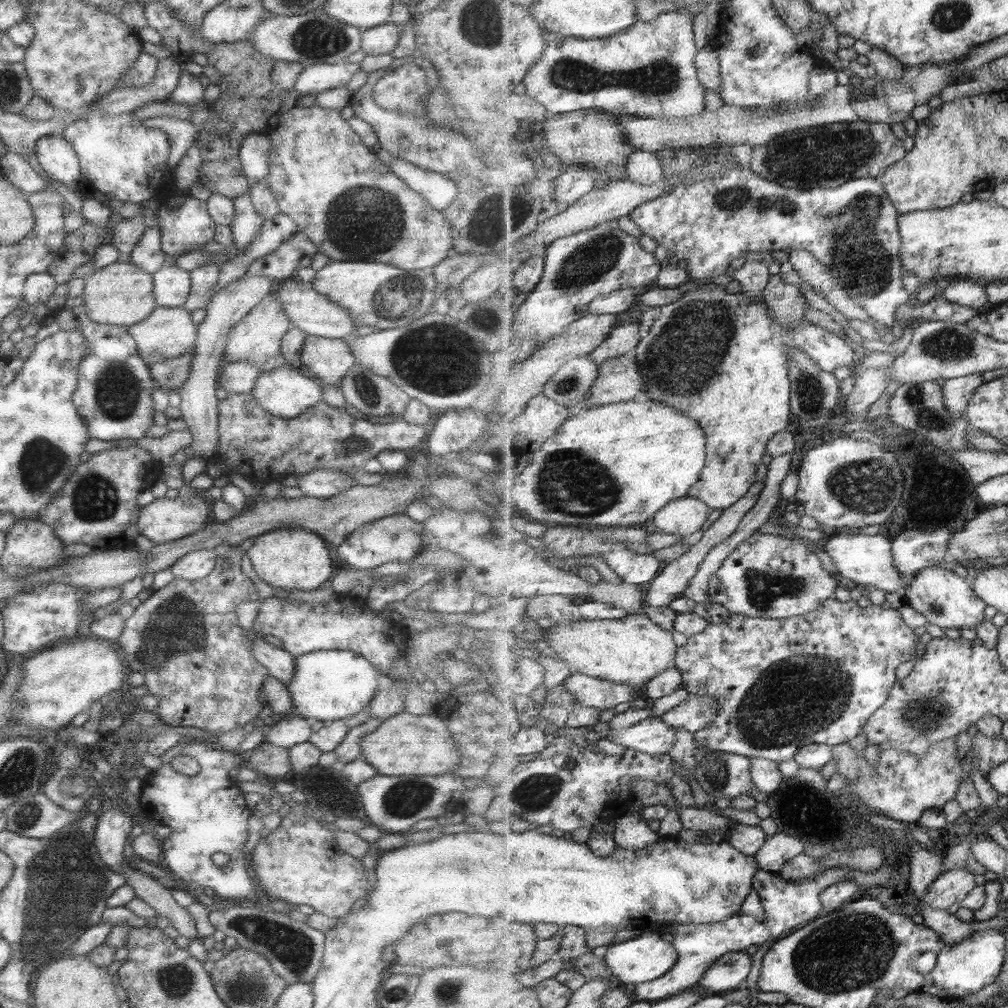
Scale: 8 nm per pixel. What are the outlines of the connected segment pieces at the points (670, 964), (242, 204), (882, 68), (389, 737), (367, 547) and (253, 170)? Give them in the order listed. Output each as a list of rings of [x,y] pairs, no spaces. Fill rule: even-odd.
[[[645,930],[633,939],[612,944],[608,948],[609,952],[604,958],[607,967],[613,972],[617,984],[628,987],[663,978],[677,966],[679,960],[679,952],[673,947],[673,944],[665,942],[661,938],[661,933],[654,930]]]
[[[247,194],[232,198],[232,203],[234,215],[229,228],[235,248],[241,250],[256,238],[263,220],[257,216]]]
[[[859,40],[855,41],[852,47],[858,55],[866,55],[870,59],[870,65],[875,68],[878,77],[883,81],[895,80],[899,82],[904,78],[906,67],[887,52]]]
[[[398,711],[389,718],[382,720],[371,732],[359,741],[360,756],[367,765],[372,766],[377,775],[383,776],[435,776],[451,772],[455,762],[459,760],[459,752],[445,723],[437,715],[412,715]]]
[[[403,513],[362,524],[353,530],[335,552],[341,565],[349,569],[373,569],[385,562],[405,563],[421,551],[421,523],[413,522]]]
[[[252,133],[243,138],[238,150],[238,161],[249,185],[261,182],[268,173],[267,151],[269,136]]]

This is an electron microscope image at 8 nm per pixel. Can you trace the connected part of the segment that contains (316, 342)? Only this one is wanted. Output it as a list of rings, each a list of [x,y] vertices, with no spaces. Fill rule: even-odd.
[[[306,335],[300,350],[300,368],[319,386],[337,386],[355,364],[354,356],[341,339]]]

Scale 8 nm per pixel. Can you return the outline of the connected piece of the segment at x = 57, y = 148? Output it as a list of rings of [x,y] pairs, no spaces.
[[[61,134],[39,138],[34,155],[41,170],[65,186],[75,184],[79,179],[79,165],[73,147]]]

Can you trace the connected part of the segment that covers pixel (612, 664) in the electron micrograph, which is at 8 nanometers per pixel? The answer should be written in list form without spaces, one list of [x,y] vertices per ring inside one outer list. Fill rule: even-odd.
[[[628,614],[623,618],[600,620],[565,619],[554,624],[550,630],[547,630],[547,634],[544,634],[544,631],[539,631],[536,634],[547,641],[546,644],[553,648],[560,660],[567,663],[571,672],[588,674],[611,682],[630,684],[639,689],[644,688],[647,682],[653,680],[658,674],[676,667],[678,647],[673,640],[673,634],[671,634],[671,631],[661,628],[659,624],[655,624],[649,616],[644,614]]]

